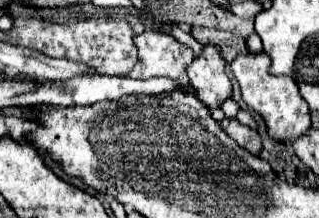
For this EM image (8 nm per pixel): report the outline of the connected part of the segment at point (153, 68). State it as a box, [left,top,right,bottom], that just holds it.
[127,31,195,87]

